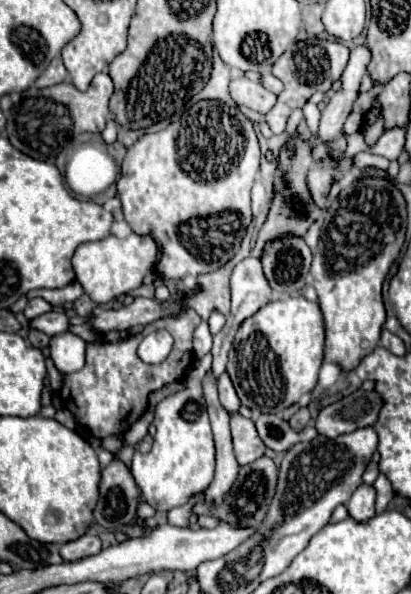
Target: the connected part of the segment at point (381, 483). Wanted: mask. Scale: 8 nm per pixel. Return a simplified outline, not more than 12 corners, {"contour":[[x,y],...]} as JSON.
{"contour":[[384,474],[374,482],[376,488],[376,510],[386,510],[392,500],[390,480]]}

